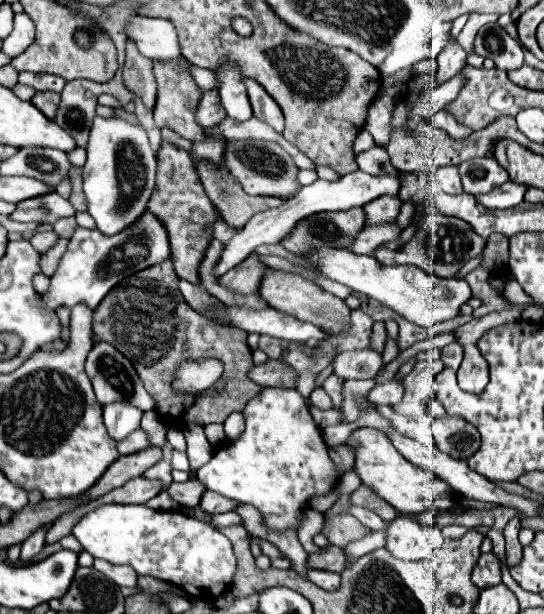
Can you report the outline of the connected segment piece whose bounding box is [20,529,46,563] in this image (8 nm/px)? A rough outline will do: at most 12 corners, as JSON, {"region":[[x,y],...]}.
{"region":[[38,529],[22,543],[22,561],[28,563],[44,547],[46,529]]}

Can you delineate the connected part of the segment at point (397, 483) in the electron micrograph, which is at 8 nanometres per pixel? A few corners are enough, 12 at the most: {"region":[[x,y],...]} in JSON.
{"region":[[356,429],[354,469],[402,515],[464,511],[452,487],[378,429]]}

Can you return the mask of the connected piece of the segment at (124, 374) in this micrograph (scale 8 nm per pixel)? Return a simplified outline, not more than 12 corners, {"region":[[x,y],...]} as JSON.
{"region":[[96,343],[86,373],[100,405],[154,409],[136,369]]}

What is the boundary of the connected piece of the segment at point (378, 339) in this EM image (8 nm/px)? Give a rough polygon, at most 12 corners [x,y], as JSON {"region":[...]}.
{"region":[[376,321],[372,327],[372,349],[382,353],[386,343],[386,325]]}

